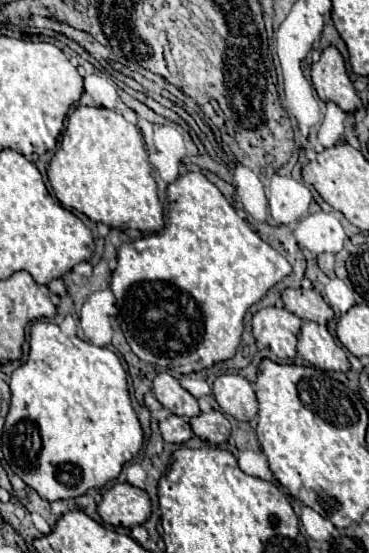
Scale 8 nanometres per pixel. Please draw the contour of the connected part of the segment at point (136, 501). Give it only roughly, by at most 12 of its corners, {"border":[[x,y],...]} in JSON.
{"border":[[127,482],[103,494],[97,512],[133,528],[151,516],[149,494]]}

